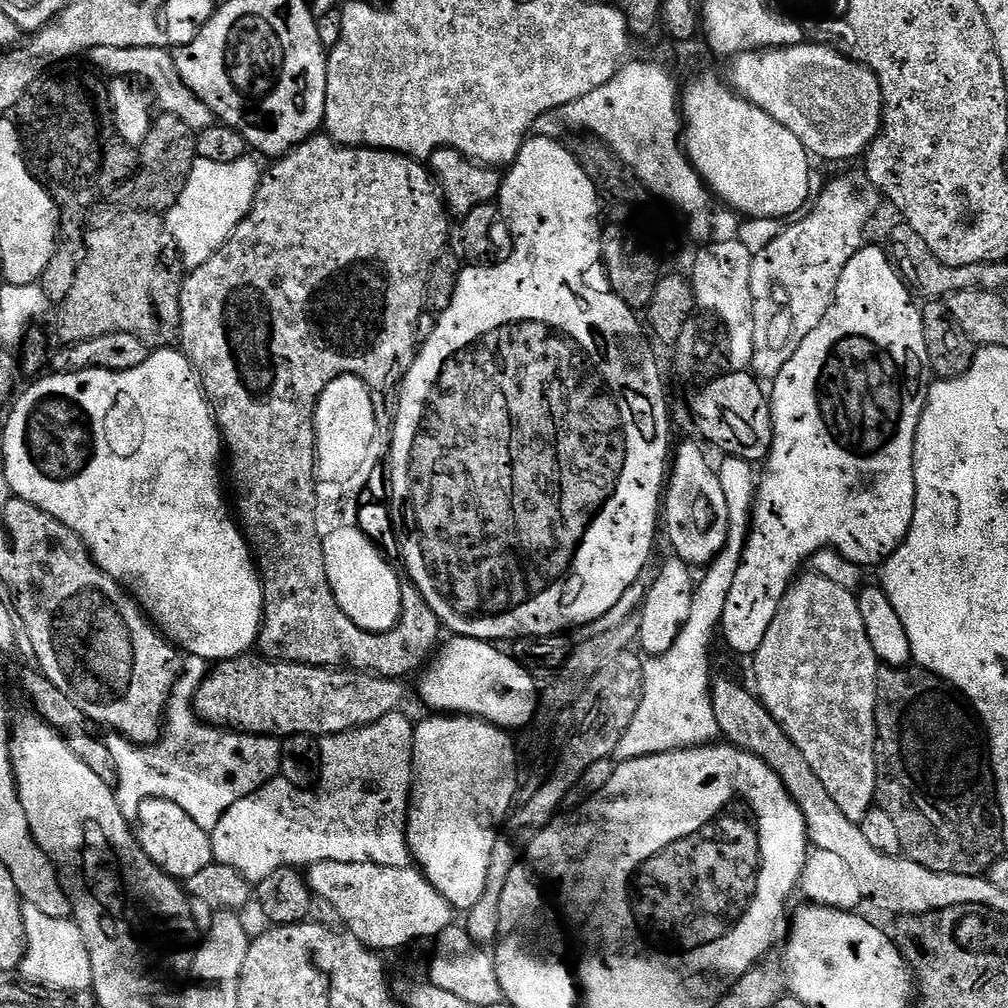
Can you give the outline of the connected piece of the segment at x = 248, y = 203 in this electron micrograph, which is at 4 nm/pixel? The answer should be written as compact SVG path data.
M245 158L238 162L206 162L197 159L190 170L186 186L178 202L166 214L168 232L176 243L177 253L185 269L191 270L210 262L214 253L234 234L252 208L260 185L262 168Z

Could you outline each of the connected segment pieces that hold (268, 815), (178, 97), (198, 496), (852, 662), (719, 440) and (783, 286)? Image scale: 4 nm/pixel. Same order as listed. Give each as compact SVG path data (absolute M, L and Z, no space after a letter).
M403 711L391 712L386 718L374 722L365 728L357 728L355 732L343 732L337 736L326 736L320 740L322 750L322 762L324 773L320 776L320 782L315 790L305 790L294 787L289 780L273 778L263 784L258 791L234 802L226 814L222 814L222 822L214 826L211 832L212 858L213 861L222 866L234 866L242 878L246 878L253 884L261 884L274 870L283 868L294 868L307 866L318 862L350 862L351 864L373 864L374 866L394 866L395 868L407 868L410 864L410 853L408 851L408 802L412 794L412 733L414 731L413 721L404 717Z
M98 46L92 49L90 59L92 59L92 64L98 71L105 72L105 77L135 78L137 81L145 80L145 82L140 82L143 82L150 89L155 103L159 107L161 104L164 107L161 109L167 115L182 118L182 122L186 122L186 126L190 126L193 132L198 133L206 130L214 123L210 106L206 106L206 102L199 100L190 90L190 86L186 86L186 82L182 82L182 78L176 69L175 59L170 55L169 49Z
M175 347L162 348L153 351L146 358L146 362L142 362L142 366L134 366L134 370L126 370L125 372L111 372L110 370L102 370L101 368L91 368L90 370L82 370L81 372L58 372L55 374L44 374L39 377L28 389L25 387L23 391L15 397L14 403L11 405L12 413L8 416L8 421L3 421L2 427L5 430L5 470L6 478L12 487L12 495L15 499L25 500L34 506L38 506L38 510L42 510L46 514L50 514L50 518L58 518L58 522L62 522L62 526L70 526L70 530L74 530L74 534L78 534L78 538L82 538L82 542L88 548L88 553L92 555L92 559L96 561L98 567L107 574L111 580L115 580L121 588L127 590L132 599L146 613L149 621L177 649L183 650L187 655L197 656L209 662L219 662L221 660L235 660L238 656L251 653L254 645L257 643L260 635L260 625L264 618L264 586L260 583L257 565L254 563L253 553L250 551L250 545L241 529L238 527L235 519L228 520L228 508L230 512L230 504L224 501L224 492L220 489L220 460L222 464L222 437L220 434L220 426L216 422L214 409L208 402L207 396L204 395L204 389L197 376L195 368L193 368L188 357L183 351L177 350Z
M800 574L789 583L786 594L774 614L774 622L770 622L770 630L766 630L766 638L762 646L757 650L755 656L751 657L752 672L756 675L755 691L758 693L764 708L782 726L782 730L802 750L802 755L806 757L806 762L810 762L810 770L818 774L818 782L826 786L826 794L838 802L838 810L846 814L846 818L852 824L859 824L862 818L876 804L876 679L881 670L881 663L876 659L874 646L870 646L870 638L866 638L866 622L862 622L862 612L860 602L856 592L842 590L842 586L828 581L821 576L811 574Z
M728 370L728 373L726 373L725 376L720 376L717 378L717 380L710 381L709 384L706 385L705 388L702 389L701 392L698 393L692 400L692 412L694 415L696 415L697 430L700 431L701 434L704 435L714 447L721 448L721 453L723 453L724 456L737 456L738 458L747 460L748 463L753 466L759 465L761 462L767 460L768 451L772 448L772 405L769 397L766 395L765 389L763 392L760 387L762 387L761 381L757 379L757 377L753 375L751 371Z
M840 180L837 184L826 185L821 190L816 205L814 200L806 214L793 219L784 232L778 234L760 253L753 255L750 266L750 294L754 314L751 371L761 381L775 380L782 366L786 366L786 362L794 358L794 350L802 346L806 334L810 334L810 330L814 330L814 326L818 326L818 322L826 318L826 310L830 310L830 302L834 298L838 278L842 278L842 270L846 270L846 262L850 262L850 258L854 258L854 254L858 254L858 250L865 247L864 231L872 220L873 193L868 192L863 192L852 180Z

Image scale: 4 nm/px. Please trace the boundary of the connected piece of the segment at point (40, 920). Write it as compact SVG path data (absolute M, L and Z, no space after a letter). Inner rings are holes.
M25 904L24 921L28 949L18 969L20 975L30 982L38 982L38 986L50 986L54 990L77 992L91 989L90 950L75 919L50 918L50 914L42 914L38 906Z

